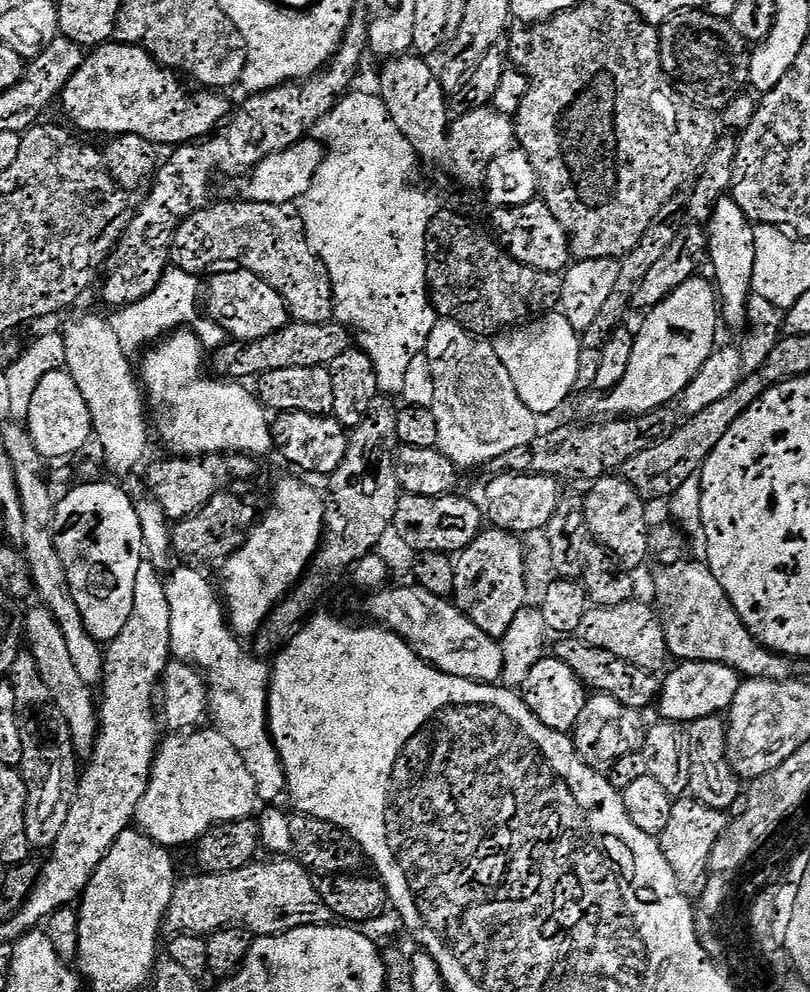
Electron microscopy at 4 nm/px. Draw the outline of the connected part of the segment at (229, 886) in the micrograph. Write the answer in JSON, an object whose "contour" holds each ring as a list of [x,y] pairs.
{"contour":[[[295,858],[269,860],[269,864],[253,862],[233,872],[195,874],[185,880],[183,877],[172,891],[163,927],[172,934],[205,938],[223,928],[244,928],[259,938],[302,926],[331,925],[332,911],[320,896],[313,873],[307,872]]]}

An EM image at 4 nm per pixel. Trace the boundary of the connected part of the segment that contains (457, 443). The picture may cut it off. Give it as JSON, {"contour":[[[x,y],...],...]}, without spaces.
{"contour":[[[440,318],[437,319],[436,324],[430,331],[428,344],[425,346],[424,355],[428,357],[429,374],[432,376],[434,398],[431,404],[431,410],[434,414],[434,422],[438,424],[438,447],[440,452],[446,458],[450,458],[461,469],[472,468],[475,464],[488,464],[491,465],[502,454],[510,454],[510,450],[515,450],[518,446],[526,446],[538,434],[538,417],[536,413],[529,410],[529,408],[522,402],[522,398],[518,398],[518,394],[514,390],[514,384],[510,382],[510,376],[506,374],[501,362],[496,357],[493,345],[487,339],[477,338],[470,332],[466,332],[462,326],[458,326],[454,322]]]}

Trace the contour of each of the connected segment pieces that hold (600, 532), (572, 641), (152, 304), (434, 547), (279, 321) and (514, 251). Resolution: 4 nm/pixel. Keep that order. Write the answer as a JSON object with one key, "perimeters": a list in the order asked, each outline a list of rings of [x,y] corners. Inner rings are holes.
{"perimeters":[[[[609,474],[591,481],[588,497],[584,500],[584,512],[582,511],[582,524],[587,535],[592,536],[601,544],[603,551],[625,573],[632,574],[635,568],[644,564],[648,556],[648,536],[650,540],[650,528],[648,532],[648,516],[644,513],[646,501],[639,496],[623,478],[616,474]]],[[[560,638],[555,641],[555,659],[561,660],[580,679],[585,689],[602,696],[613,696],[622,706],[645,710],[657,703],[660,695],[661,681],[657,673],[646,672],[633,664],[627,664],[622,658],[610,654],[610,650],[598,650],[594,646],[586,646],[575,638]]],[[[170,266],[165,269],[157,286],[150,291],[146,298],[128,304],[124,308],[115,309],[108,318],[119,345],[127,356],[134,356],[148,345],[163,339],[168,333],[175,331],[194,321],[200,314],[200,297],[202,284],[195,273],[186,272],[178,267]]],[[[461,494],[447,496],[401,495],[398,510],[392,519],[394,536],[406,547],[417,552],[442,552],[459,554],[482,530],[482,508],[479,503],[467,500]],[[481,520],[481,524],[480,524]]],[[[241,268],[220,270],[204,290],[204,310],[211,320],[226,330],[231,339],[244,343],[261,340],[285,327],[290,322],[284,299],[269,283],[252,271]]],[[[537,198],[513,208],[498,208],[491,214],[492,228],[496,231],[495,243],[512,259],[534,270],[557,274],[563,273],[569,267],[568,238],[557,219],[544,205],[543,199]]]]}

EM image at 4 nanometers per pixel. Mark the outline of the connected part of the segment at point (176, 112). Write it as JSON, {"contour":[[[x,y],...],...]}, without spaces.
{"contour":[[[109,42],[99,45],[85,55],[84,64],[66,82],[58,100],[59,103],[64,103],[65,114],[84,132],[105,132],[105,137],[108,138],[141,136],[154,146],[183,146],[213,135],[230,115],[228,100],[224,97],[227,95],[216,90],[188,92],[187,86],[189,87],[177,73],[153,60],[145,48],[137,48],[134,44]]]}

